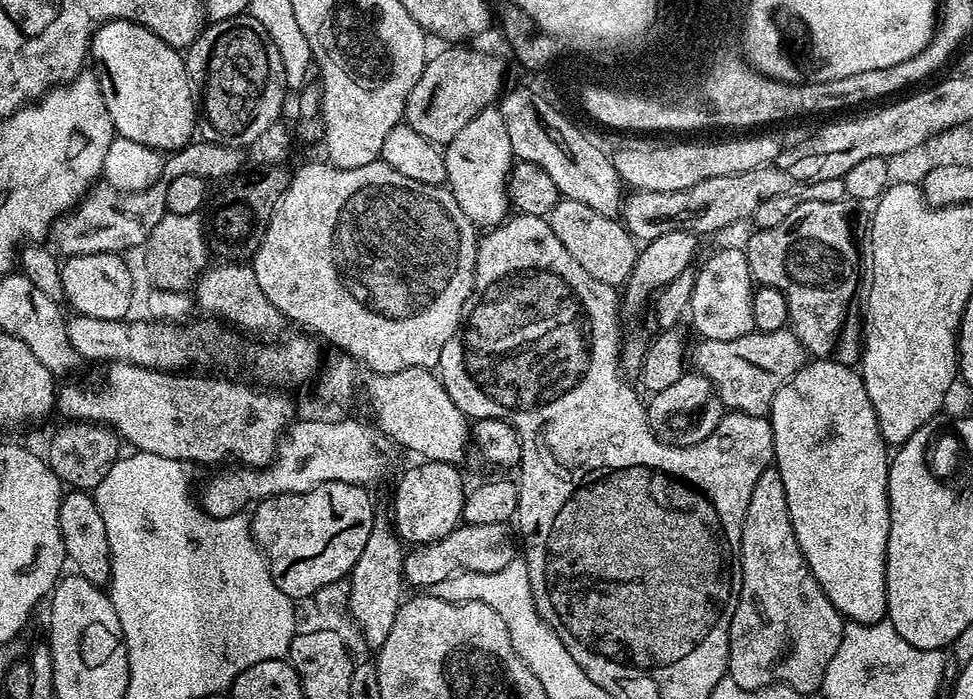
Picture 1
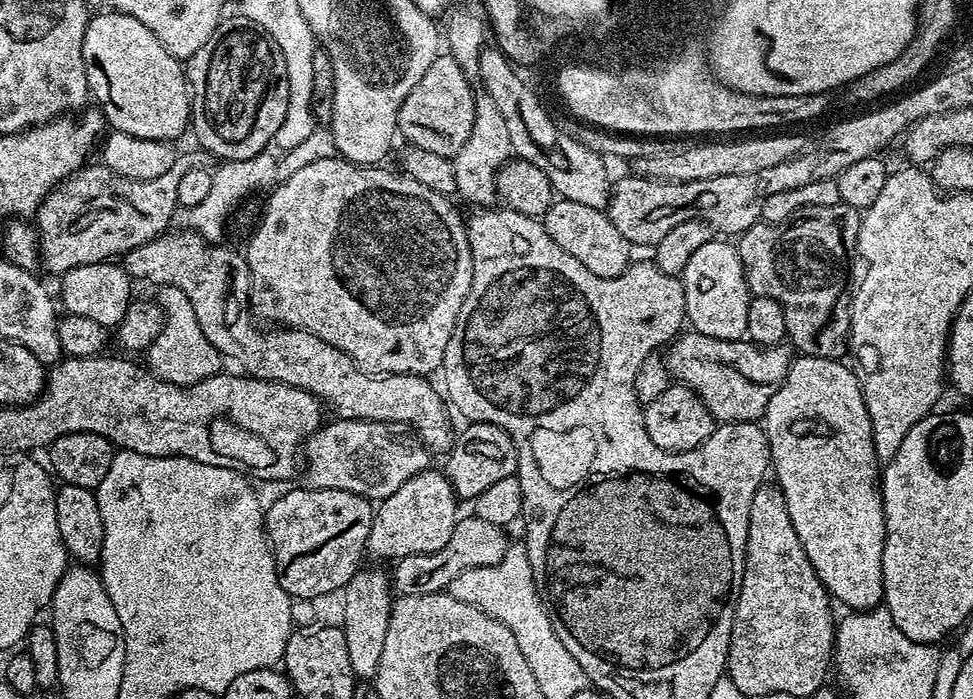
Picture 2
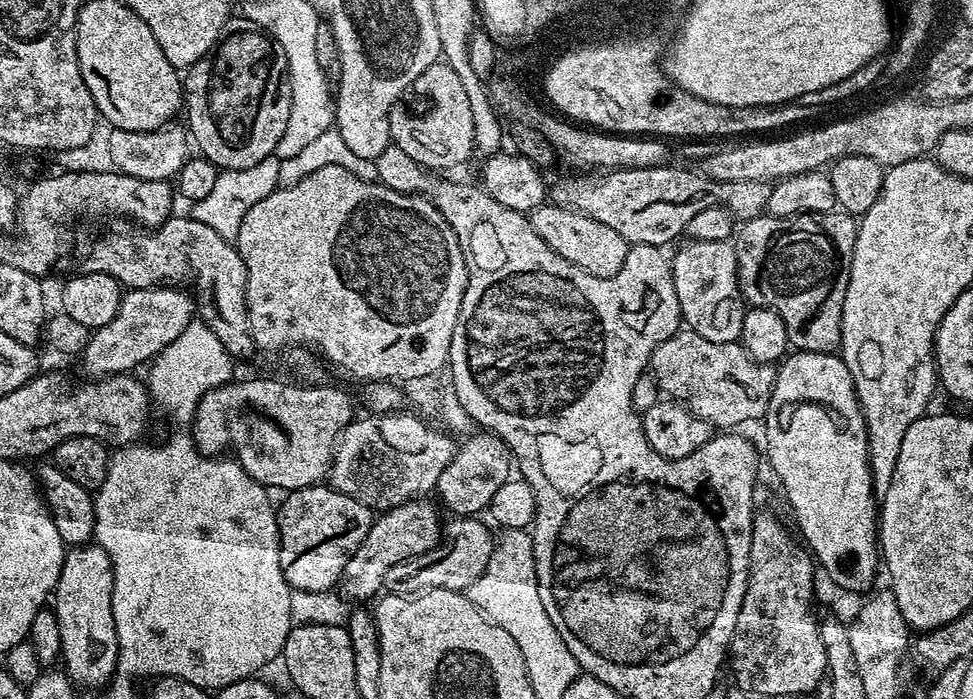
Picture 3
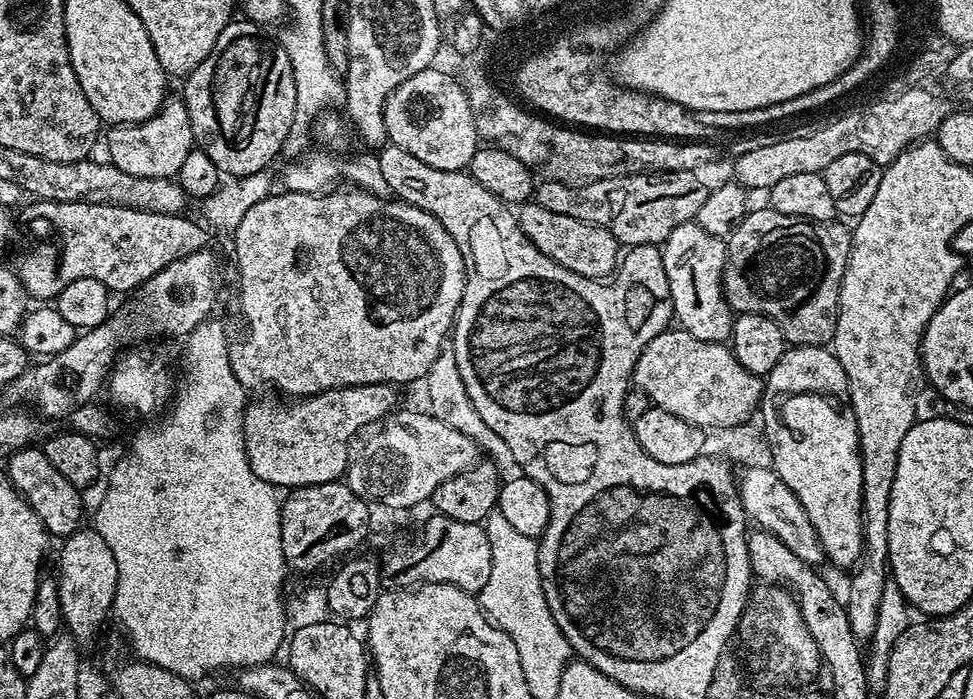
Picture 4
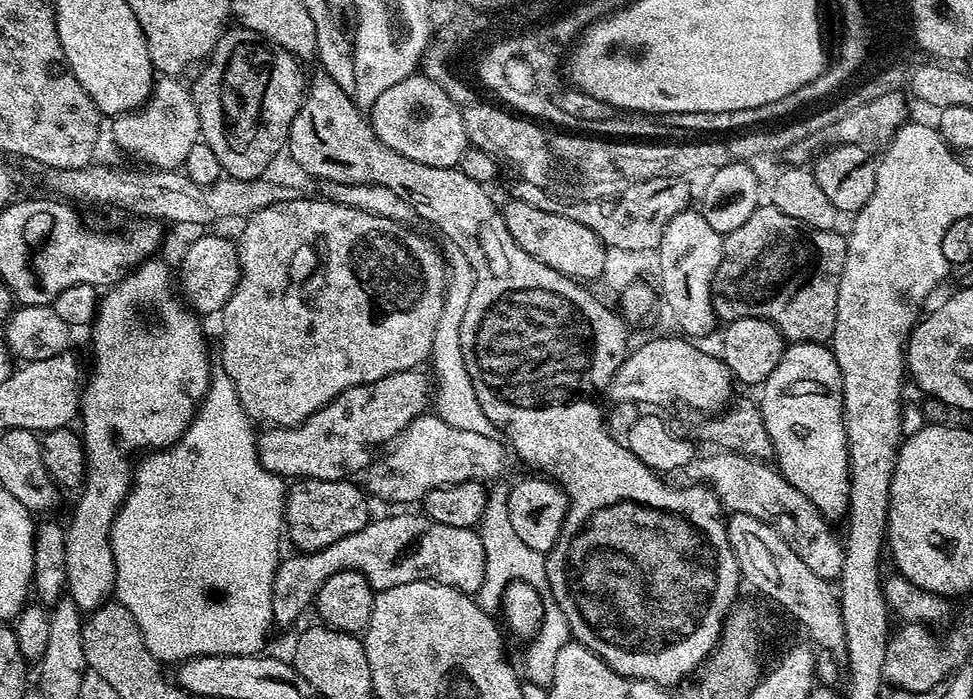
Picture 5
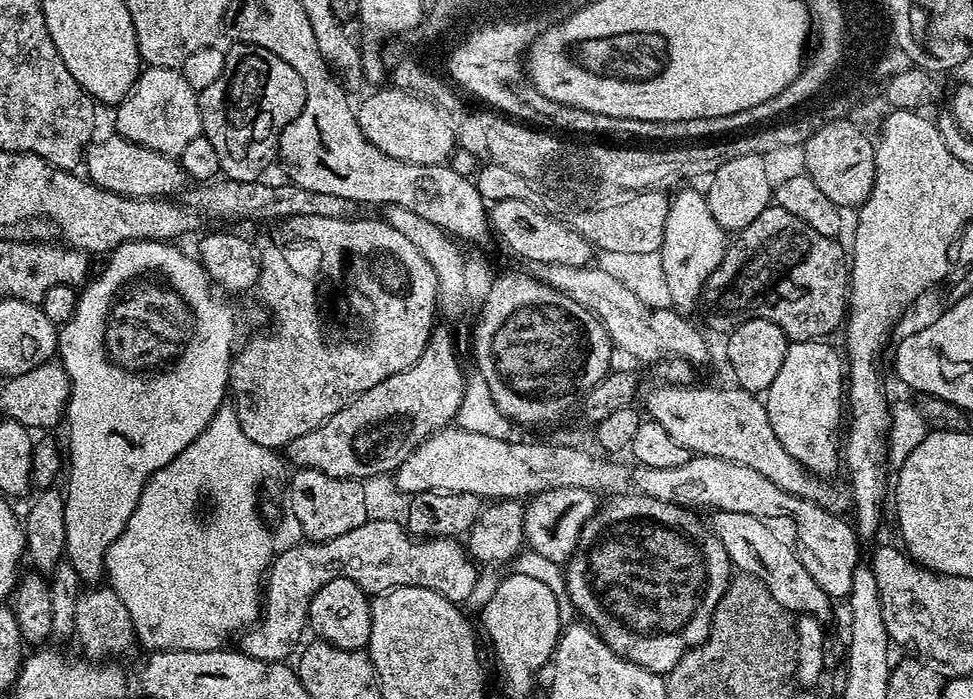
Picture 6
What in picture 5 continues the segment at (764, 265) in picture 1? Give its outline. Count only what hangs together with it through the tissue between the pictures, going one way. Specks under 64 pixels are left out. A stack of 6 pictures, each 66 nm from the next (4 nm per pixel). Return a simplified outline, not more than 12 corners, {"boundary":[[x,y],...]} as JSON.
{"boundary":[[758,207],[724,236],[720,322],[827,345],[848,241]]}

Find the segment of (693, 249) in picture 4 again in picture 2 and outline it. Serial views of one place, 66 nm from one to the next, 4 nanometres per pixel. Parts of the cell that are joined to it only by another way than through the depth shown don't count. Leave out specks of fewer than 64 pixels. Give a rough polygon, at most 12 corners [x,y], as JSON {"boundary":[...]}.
{"boundary":[[713,238],[682,273],[686,320],[742,340],[752,293],[740,249]]}

